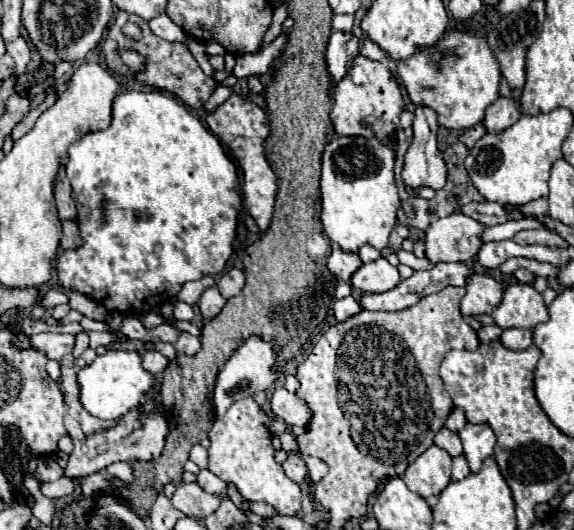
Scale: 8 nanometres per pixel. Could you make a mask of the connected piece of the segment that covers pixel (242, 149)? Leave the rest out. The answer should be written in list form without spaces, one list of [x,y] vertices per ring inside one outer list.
[[[231,94],[215,112],[211,112],[207,116],[207,126],[221,140],[221,144],[231,152],[231,156],[237,160],[237,164],[243,172],[243,186],[241,186],[243,204],[245,204],[247,212],[253,216],[253,220],[257,222],[259,232],[263,234],[269,228],[269,222],[273,216],[275,194],[277,194],[277,180],[275,180],[271,166],[265,160],[265,152],[263,152],[263,142],[269,134],[265,112],[255,102],[247,102],[241,96]]]

